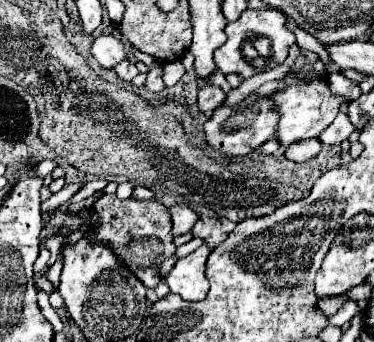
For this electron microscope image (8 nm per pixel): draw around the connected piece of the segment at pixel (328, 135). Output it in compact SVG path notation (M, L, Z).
M338 113L334 123L320 133L320 139L324 145L340 145L350 137L352 131L356 131L356 127L350 125L350 119L346 117L346 113Z

